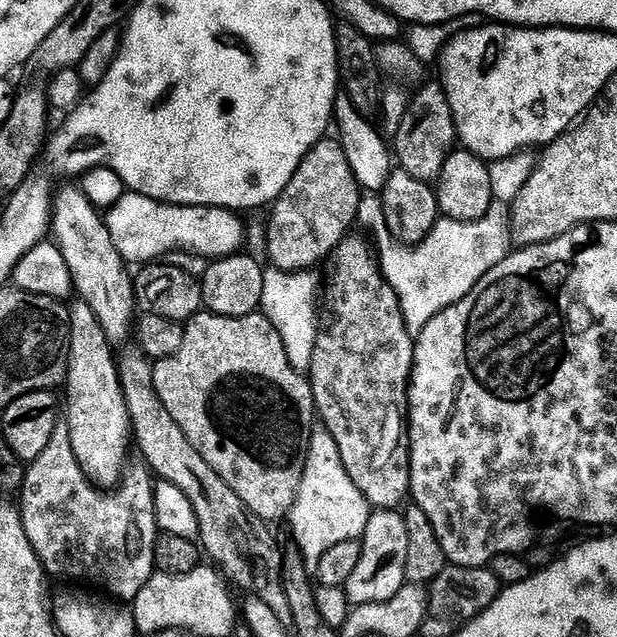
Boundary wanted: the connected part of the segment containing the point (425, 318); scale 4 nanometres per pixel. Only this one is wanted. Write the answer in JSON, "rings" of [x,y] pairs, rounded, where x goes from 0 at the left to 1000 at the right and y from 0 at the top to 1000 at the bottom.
{"rings":[[[595,308],[582,319],[580,353],[608,366],[614,422],[647,466],[660,516],[677,521],[721,484],[739,479],[822,403],[830,388],[828,333],[820,322],[804,320],[771,349],[742,349],[713,341],[703,358],[674,386],[642,380],[630,364],[613,309]]]}

